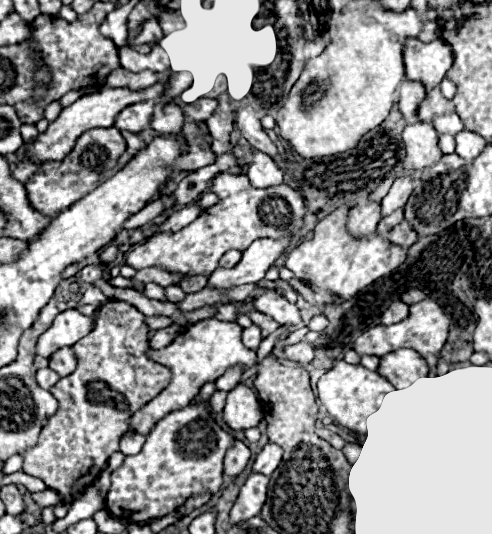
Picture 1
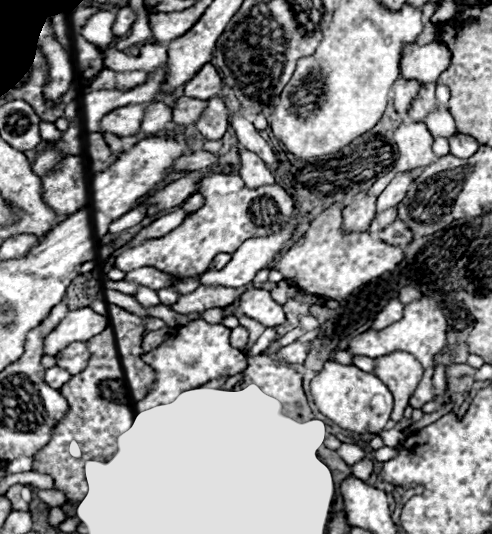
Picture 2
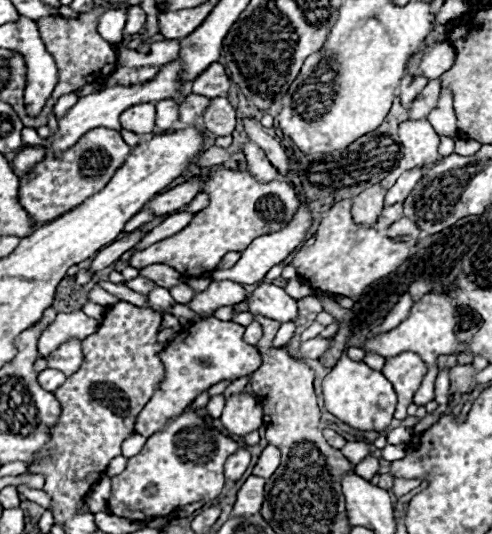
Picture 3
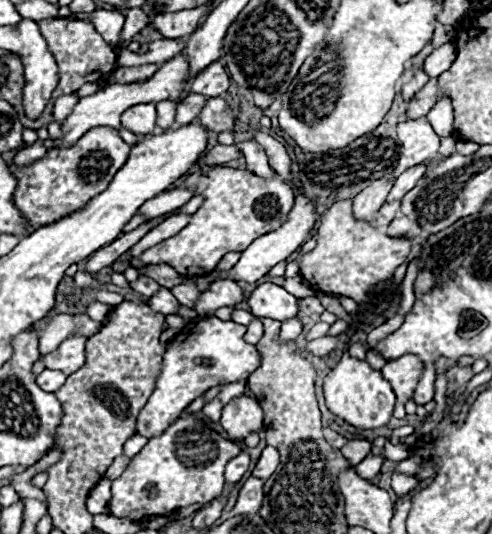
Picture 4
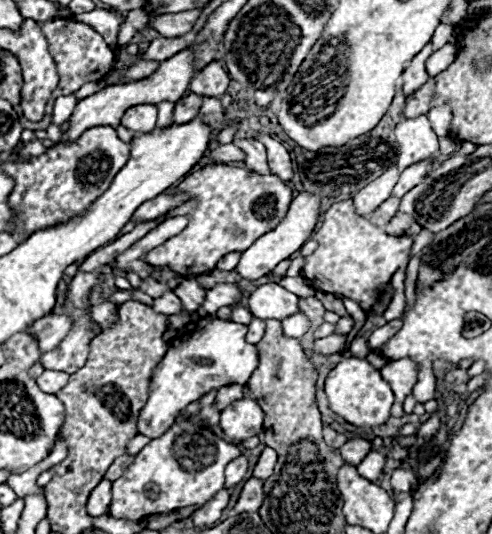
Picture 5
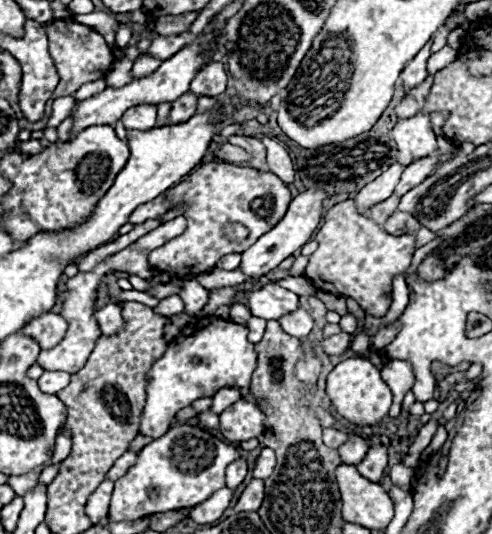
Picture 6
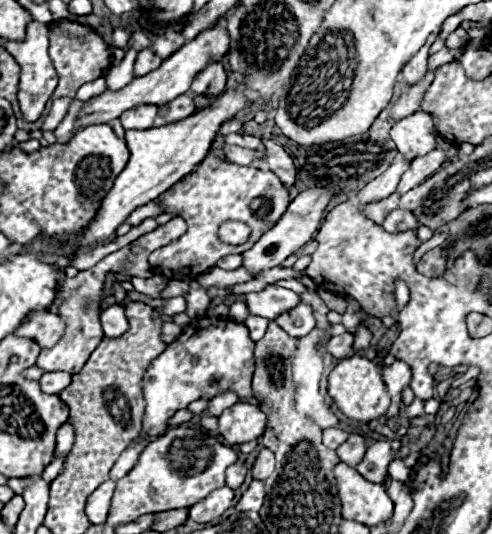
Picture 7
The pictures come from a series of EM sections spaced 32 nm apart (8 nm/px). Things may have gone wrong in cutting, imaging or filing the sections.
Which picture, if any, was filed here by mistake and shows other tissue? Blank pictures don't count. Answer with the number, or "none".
none

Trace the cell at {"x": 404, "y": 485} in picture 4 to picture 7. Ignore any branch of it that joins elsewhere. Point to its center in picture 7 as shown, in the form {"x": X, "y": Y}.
{"x": 396, "y": 469}

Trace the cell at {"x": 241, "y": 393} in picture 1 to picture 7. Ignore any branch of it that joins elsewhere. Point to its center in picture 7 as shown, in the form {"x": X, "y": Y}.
{"x": 242, "y": 424}

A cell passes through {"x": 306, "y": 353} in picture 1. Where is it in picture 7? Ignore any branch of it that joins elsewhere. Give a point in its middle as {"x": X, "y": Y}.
{"x": 340, "y": 347}

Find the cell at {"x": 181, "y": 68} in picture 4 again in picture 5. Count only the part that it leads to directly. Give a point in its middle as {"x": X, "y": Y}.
{"x": 104, "y": 109}

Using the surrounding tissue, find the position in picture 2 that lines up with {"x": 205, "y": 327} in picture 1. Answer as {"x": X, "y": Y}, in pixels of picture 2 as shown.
{"x": 193, "y": 329}

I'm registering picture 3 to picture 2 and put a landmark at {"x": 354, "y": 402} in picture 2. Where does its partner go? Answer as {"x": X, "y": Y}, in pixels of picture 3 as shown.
{"x": 361, "y": 401}

